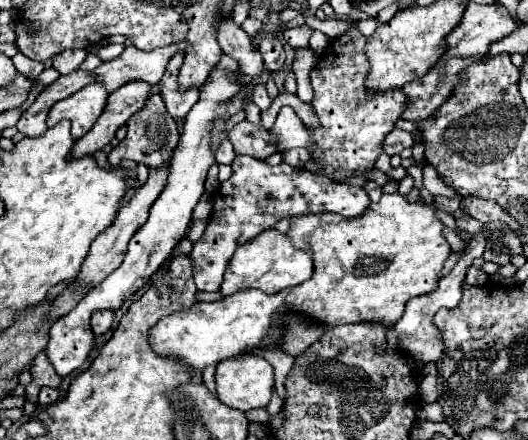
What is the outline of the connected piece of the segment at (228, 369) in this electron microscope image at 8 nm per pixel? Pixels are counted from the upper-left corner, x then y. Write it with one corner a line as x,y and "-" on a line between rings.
243,353
239,357
225,359
217,365
215,371
215,385
217,385
217,397
227,407
239,409
239,411
251,411
257,407
267,407
271,399
271,387
273,387
273,367
261,357
261,355
249,355

